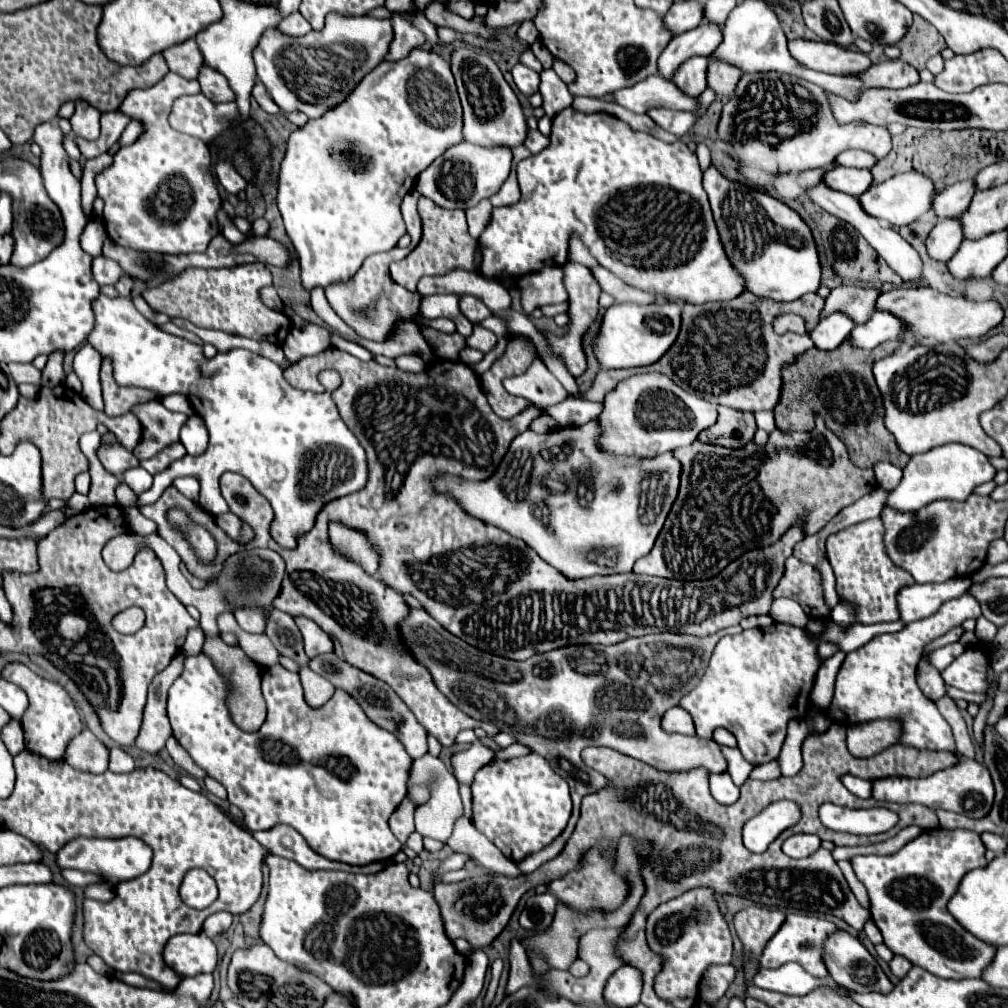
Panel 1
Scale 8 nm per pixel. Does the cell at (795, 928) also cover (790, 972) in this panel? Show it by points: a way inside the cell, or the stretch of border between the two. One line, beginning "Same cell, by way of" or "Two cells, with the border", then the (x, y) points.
Two cells, with the border (760, 968), (778, 969), (785, 965), (785, 963), (797, 962), (807, 973), (816, 978), (827, 978), (830, 976)

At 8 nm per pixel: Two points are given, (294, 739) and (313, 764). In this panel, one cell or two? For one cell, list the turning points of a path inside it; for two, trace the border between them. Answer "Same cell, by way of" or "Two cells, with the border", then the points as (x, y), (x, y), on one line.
Same cell, by way of (311, 746)

